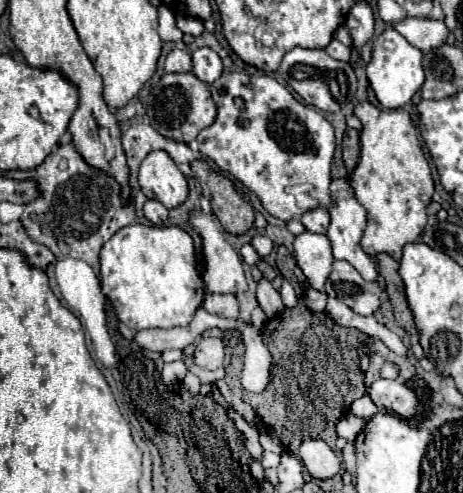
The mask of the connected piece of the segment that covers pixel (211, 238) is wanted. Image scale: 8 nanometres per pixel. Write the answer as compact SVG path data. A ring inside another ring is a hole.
M194 212L190 216L190 224L194 226L194 230L202 236L202 250L204 250L204 284L206 284L206 292L218 292L218 294L244 294L248 290L246 284L246 276L242 270L242 258L240 254L230 246L230 242L226 240L222 228L218 226L218 222L214 220L214 216L210 212Z

